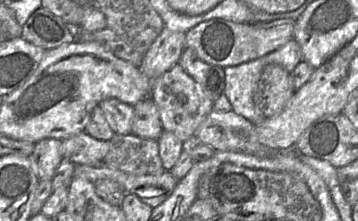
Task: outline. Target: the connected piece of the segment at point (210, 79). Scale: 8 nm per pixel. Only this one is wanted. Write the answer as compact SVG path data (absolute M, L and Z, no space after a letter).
M188 47L183 51L178 63L194 79L210 100L217 100L223 93L225 74L222 67L202 61L196 53Z

